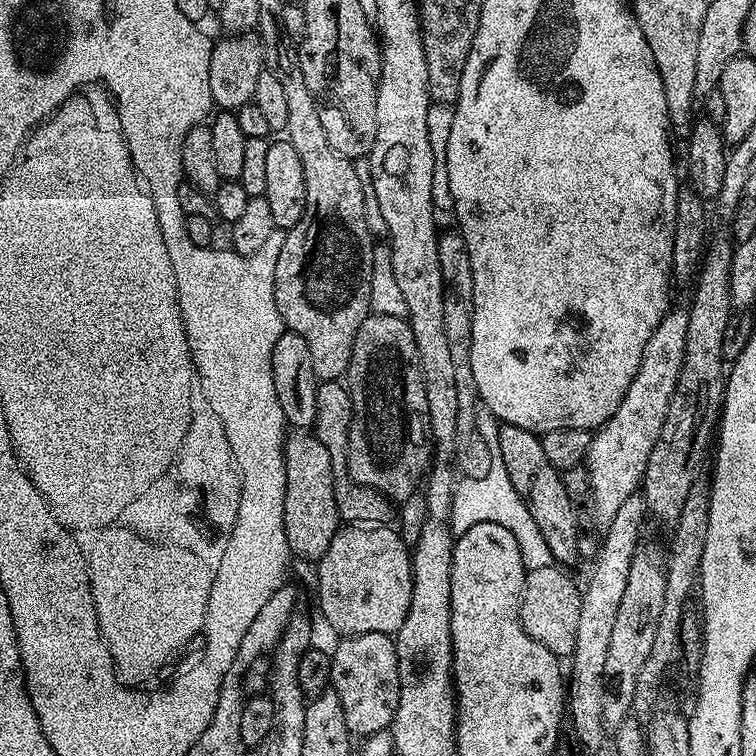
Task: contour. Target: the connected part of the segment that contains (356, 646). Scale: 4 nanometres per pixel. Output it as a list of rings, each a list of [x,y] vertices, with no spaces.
[[[358,634],[345,636],[339,641],[336,649],[331,649],[332,683],[331,691],[338,694],[342,701],[342,714],[346,714],[346,726],[353,737],[367,738],[378,734],[382,730],[392,727],[398,710],[400,697],[400,675],[398,674],[398,654],[396,641],[389,634]]]

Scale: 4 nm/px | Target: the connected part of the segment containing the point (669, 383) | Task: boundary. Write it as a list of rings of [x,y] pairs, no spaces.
[[[673,307],[665,314],[662,322],[658,322],[658,330],[650,334],[650,342],[646,342],[638,374],[634,374],[626,398],[622,398],[612,417],[595,429],[586,467],[592,487],[590,501],[600,526],[607,526],[622,502],[641,487],[650,450],[654,450],[654,442],[662,434],[662,422],[666,422],[666,410],[670,410],[670,398],[682,370],[687,325],[688,314],[683,307]]]

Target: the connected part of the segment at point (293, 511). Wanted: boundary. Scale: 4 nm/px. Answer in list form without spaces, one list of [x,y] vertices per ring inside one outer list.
[[[294,435],[284,445],[286,497],[283,503],[283,526],[289,551],[295,557],[298,555],[314,562],[326,552],[342,521],[338,514],[337,499],[334,498],[333,464],[326,446],[315,435]]]

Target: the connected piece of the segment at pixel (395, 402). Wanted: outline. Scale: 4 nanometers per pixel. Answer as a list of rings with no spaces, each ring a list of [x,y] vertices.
[[[370,314],[358,326],[346,387],[352,399],[352,428],[348,432],[350,478],[378,490],[393,502],[403,502],[418,492],[430,468],[426,390],[414,334],[405,317]]]

